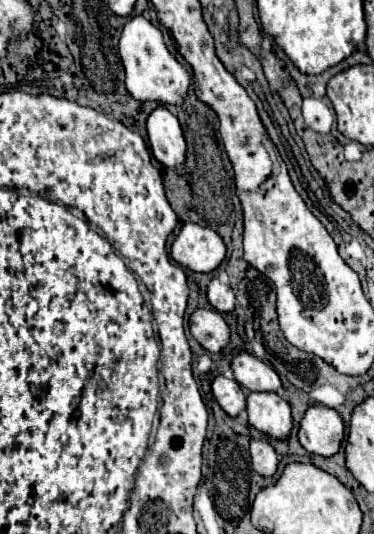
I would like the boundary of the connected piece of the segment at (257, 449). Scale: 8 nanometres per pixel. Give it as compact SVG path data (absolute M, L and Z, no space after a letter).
M251 440L249 454L253 470L257 470L261 476L273 476L277 472L279 460L273 446L267 440Z

